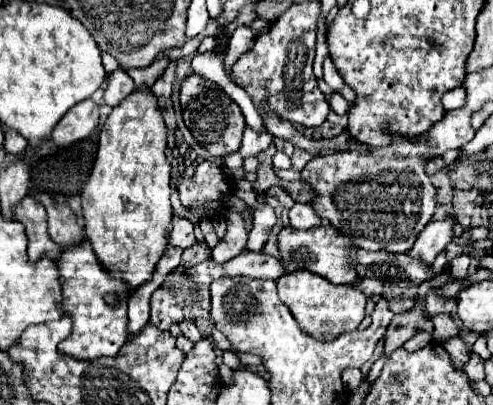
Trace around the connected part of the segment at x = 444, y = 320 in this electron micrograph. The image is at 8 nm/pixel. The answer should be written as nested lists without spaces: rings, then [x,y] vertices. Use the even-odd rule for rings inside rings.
[[[450,314],[432,315],[431,321],[434,326],[434,331],[432,331],[434,343],[444,343],[446,339],[460,337],[460,327],[456,325],[456,321],[453,321]]]

